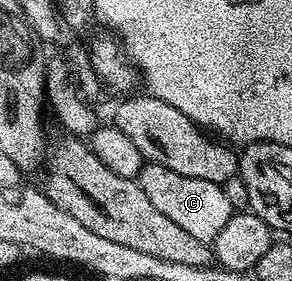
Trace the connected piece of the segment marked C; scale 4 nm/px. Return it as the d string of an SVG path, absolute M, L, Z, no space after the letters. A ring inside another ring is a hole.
M146 164L136 182L140 185L143 195L151 199L151 207L163 211L171 223L183 227L194 239L212 243L234 215L231 203L227 203L227 195L223 195L221 186L207 183L207 179L187 179L187 175L178 175L167 167Z

